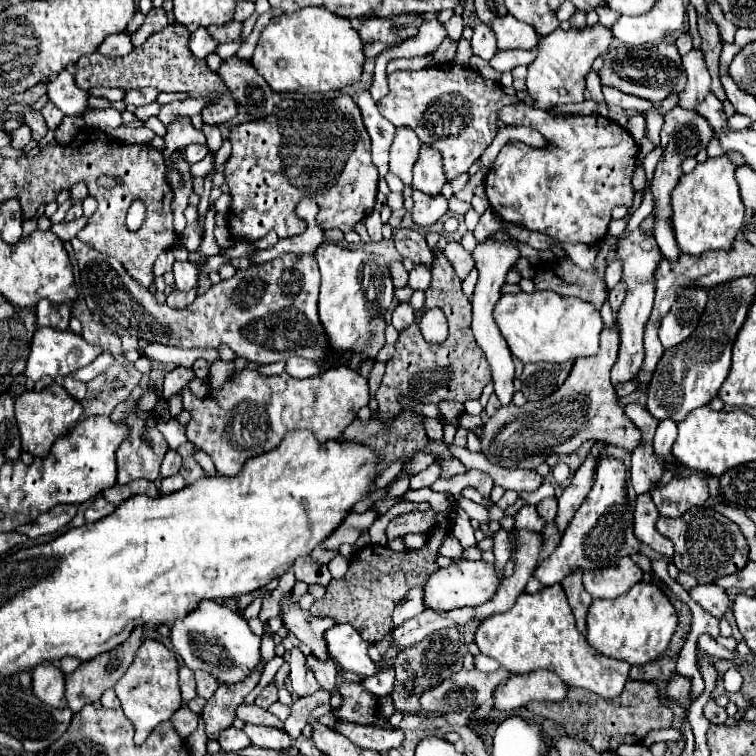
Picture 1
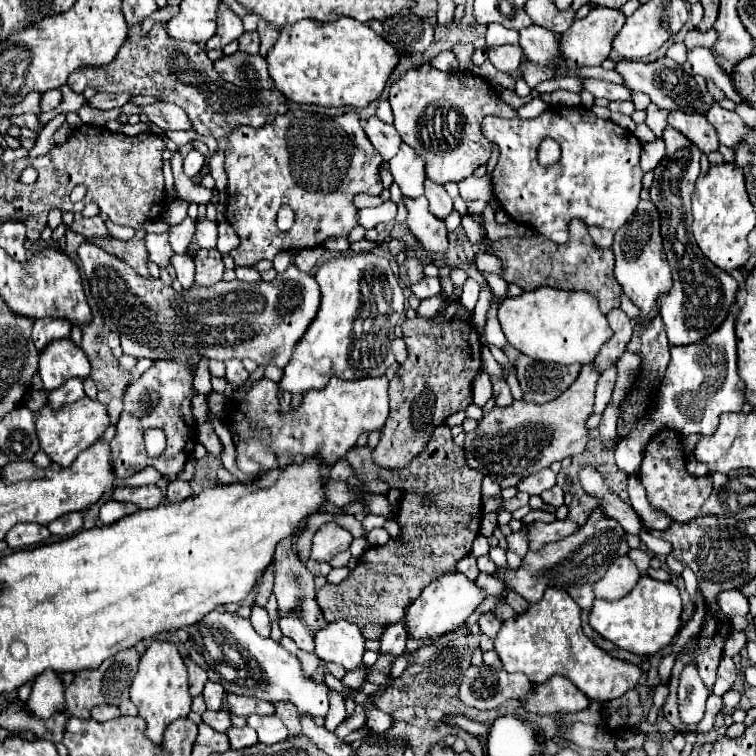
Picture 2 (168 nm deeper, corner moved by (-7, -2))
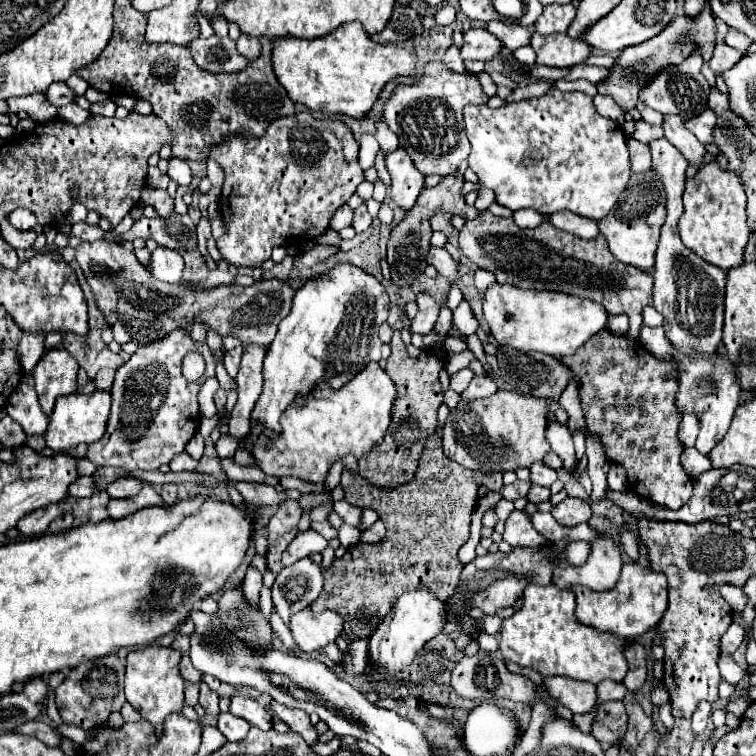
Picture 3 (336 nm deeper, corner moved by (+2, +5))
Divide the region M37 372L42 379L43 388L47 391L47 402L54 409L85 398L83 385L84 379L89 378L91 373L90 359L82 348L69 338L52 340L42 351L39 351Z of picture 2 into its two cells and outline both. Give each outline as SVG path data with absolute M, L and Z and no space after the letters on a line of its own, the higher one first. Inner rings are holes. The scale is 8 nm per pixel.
M69 338L56 339L39 351L37 372L42 379L43 388L49 393L72 378L89 378L90 359L82 348Z
M79 377L72 378L66 381L62 387L47 393L47 402L51 404L54 409L57 409L66 403L72 403L83 399L85 398L83 385L84 379Z

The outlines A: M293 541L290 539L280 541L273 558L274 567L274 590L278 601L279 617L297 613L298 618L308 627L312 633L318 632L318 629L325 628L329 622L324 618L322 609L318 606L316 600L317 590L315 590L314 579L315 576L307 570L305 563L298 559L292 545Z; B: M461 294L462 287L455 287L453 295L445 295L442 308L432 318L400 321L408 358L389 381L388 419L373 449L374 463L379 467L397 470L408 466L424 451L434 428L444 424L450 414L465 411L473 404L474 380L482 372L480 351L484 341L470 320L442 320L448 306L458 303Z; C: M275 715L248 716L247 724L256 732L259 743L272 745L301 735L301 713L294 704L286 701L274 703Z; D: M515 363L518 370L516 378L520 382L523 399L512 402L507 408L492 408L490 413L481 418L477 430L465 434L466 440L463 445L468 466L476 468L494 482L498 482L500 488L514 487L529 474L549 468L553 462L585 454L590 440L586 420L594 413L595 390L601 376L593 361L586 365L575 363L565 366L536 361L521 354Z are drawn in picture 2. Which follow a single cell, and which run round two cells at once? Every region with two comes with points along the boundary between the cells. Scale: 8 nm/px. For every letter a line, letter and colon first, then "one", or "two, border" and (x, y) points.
A: one
B: one
C: two, border (274, 715), (285, 725), (289, 736)
D: two, border (581, 365), (577, 377), (556, 398), (543, 403), (522, 399)

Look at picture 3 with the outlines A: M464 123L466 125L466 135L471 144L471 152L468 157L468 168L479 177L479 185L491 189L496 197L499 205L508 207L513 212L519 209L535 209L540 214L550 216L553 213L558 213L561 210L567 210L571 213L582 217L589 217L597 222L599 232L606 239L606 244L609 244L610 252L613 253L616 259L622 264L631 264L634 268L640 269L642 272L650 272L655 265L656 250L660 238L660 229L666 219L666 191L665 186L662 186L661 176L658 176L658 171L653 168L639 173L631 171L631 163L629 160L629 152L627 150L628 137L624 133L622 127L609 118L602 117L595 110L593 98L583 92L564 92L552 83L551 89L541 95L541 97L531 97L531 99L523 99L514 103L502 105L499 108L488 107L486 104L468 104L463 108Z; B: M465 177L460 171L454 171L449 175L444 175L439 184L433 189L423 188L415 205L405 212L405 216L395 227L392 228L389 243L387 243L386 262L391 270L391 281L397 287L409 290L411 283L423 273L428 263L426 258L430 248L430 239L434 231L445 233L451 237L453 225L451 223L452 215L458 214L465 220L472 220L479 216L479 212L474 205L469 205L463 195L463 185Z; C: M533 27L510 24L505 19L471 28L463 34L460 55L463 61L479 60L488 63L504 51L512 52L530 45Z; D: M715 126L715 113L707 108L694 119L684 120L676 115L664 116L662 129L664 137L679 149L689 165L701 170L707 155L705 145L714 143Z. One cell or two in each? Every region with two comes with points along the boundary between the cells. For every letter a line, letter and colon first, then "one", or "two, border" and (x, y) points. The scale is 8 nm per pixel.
A: two, border (632, 172), (626, 186), (611, 210), (596, 221)
B: two, border (451, 215), (444, 211), (435, 212), (429, 219), (433, 231)
C: two, border (485, 25), (500, 42), (503, 51)
D: two, border (686, 120), (684, 125), (704, 145)

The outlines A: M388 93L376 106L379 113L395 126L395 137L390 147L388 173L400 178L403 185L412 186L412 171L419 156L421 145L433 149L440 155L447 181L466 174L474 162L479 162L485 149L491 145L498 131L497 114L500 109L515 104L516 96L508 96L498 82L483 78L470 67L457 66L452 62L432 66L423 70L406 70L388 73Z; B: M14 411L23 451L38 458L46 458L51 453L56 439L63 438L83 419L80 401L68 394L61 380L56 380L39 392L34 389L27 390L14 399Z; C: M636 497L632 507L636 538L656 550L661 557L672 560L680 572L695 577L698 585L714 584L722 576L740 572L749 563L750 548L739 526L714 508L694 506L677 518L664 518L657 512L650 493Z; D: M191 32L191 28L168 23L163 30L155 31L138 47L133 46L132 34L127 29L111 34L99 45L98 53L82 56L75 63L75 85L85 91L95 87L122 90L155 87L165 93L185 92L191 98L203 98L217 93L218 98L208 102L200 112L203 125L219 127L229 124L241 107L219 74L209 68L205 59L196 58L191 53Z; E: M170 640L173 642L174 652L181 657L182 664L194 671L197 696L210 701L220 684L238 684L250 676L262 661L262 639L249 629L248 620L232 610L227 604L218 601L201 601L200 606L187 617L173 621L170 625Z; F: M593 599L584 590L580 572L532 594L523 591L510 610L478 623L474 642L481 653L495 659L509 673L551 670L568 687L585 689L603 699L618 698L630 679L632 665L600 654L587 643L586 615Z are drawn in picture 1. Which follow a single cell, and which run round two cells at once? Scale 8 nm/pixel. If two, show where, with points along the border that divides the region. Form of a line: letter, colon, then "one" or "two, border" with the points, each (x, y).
A: two, border (396, 129), (402, 126), (409, 128), (415, 134), (420, 145)
B: one
C: two, border (659, 515), (654, 527), (670, 541), (673, 549), (671, 559)
D: two, border (133, 46), (129, 53), (122, 55), (98, 53)
E: two, border (194, 671), (201, 669), (209, 673), (220, 683)
F: two, border (560, 583), (567, 605), (574, 618), (576, 629), (585, 637)

